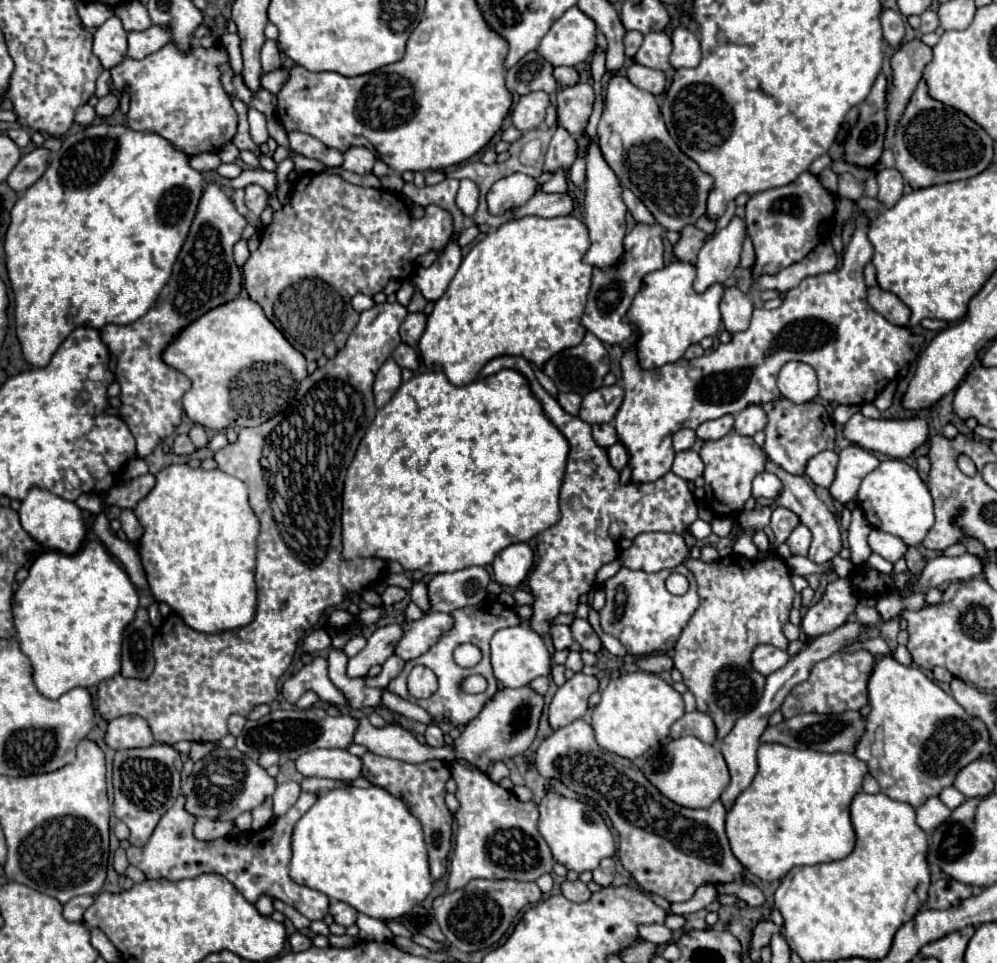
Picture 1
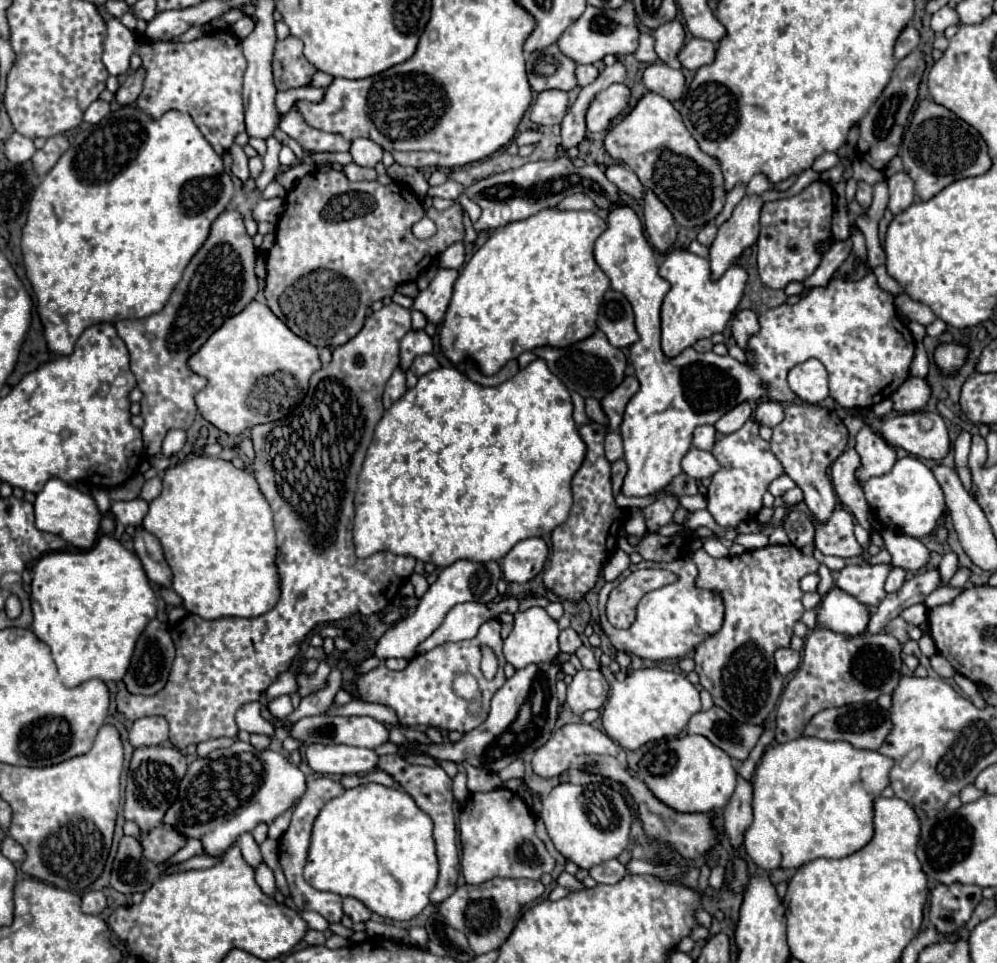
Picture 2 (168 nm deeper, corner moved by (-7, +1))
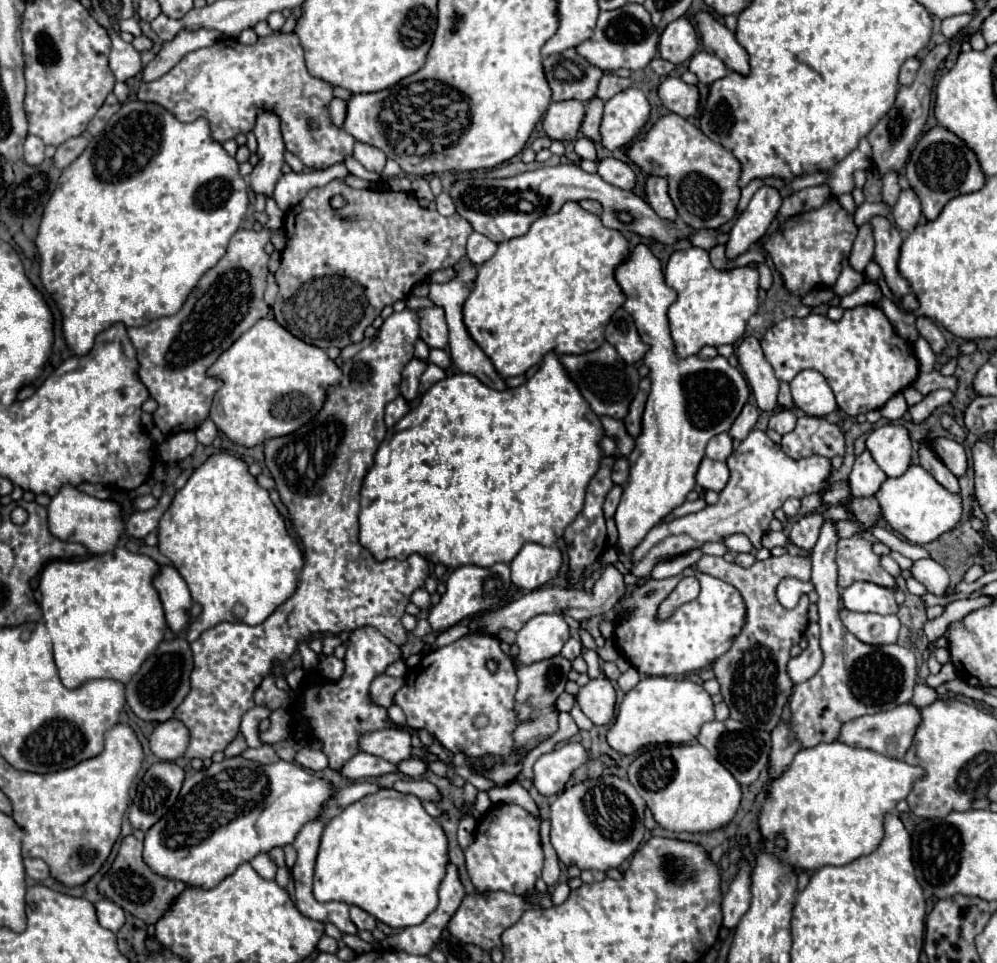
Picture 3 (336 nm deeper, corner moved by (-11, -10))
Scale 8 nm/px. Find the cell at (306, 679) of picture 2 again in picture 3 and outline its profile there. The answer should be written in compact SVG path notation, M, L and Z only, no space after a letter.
M328 656L326 660L320 662L320 676L328 682L336 682L340 680L344 674L344 662L338 660L336 656Z

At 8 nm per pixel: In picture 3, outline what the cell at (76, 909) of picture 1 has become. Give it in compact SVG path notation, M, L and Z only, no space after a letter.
M104 898L104 900L98 900L94 904L94 908L96 908L96 916L98 916L100 926L104 926L104 928L108 928L112 932L118 932L122 928L122 924L124 924L124 910L118 904L114 904L114 902Z

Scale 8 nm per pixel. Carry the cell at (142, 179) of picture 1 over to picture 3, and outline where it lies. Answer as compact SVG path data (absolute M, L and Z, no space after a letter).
M140 100L122 104L120 110L106 122L104 132L94 136L88 148L66 170L62 170L58 186L42 214L42 222L36 236L36 248L40 254L40 280L62 314L62 332L68 348L76 356L82 356L90 352L96 334L118 322L122 322L126 328L146 326L156 318L176 314L182 308L182 302L186 300L190 290L198 284L198 278L202 278L202 274L210 270L210 266L214 266L218 258L222 258L222 254L226 254L228 240L240 228L240 222L248 210L246 190L248 186L238 172L238 162L226 154L222 144L210 138L210 126L204 118L198 118L194 122L180 122L168 110L162 110L162 106L158 104L148 104Z

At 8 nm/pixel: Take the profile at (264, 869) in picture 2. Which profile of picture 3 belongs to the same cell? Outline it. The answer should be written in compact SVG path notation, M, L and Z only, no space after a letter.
M258 854L250 860L252 868L264 878L264 880L272 880L276 876L276 864L266 856L266 854Z

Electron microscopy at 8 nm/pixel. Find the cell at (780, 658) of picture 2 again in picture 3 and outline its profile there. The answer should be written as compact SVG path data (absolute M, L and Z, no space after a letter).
M810 622L806 629L806 638L808 638L808 648L796 656L796 658L790 658L788 662L788 676L792 680L792 684L800 684L808 678L812 678L820 664L822 664L822 650L820 650L820 628L818 623Z

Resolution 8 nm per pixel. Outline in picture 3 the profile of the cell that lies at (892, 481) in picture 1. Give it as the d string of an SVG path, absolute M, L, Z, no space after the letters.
M910 466L898 478L886 478L880 490L874 494L882 518L892 526L892 530L900 532L912 544L928 544L952 530L962 514L962 500L958 494L950 494L944 486L940 486L922 466Z

